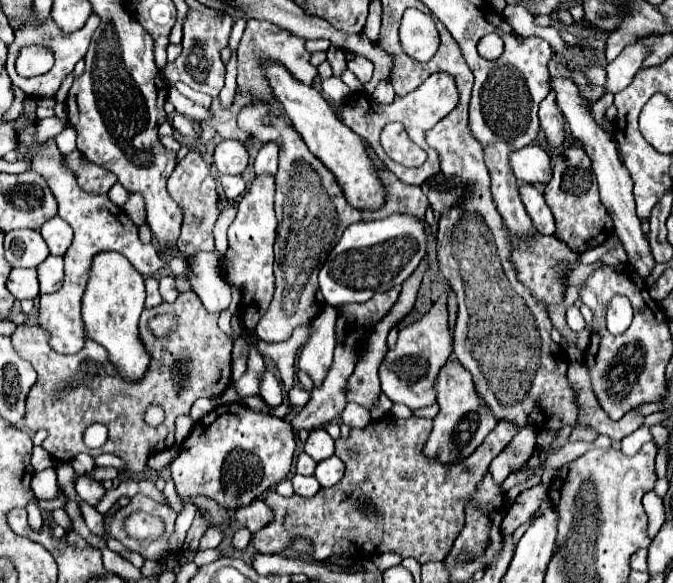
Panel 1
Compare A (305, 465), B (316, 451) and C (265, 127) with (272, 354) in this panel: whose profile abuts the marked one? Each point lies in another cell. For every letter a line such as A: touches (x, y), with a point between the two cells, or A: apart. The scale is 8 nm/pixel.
A: apart
B: apart
C: touches (283, 340)

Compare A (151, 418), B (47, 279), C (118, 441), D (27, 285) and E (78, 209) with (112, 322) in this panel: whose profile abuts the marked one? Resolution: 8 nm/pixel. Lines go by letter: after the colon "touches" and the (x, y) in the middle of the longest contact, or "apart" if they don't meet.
A: apart
B: apart
C: touches (114, 364)
D: apart
E: touches (87, 279)

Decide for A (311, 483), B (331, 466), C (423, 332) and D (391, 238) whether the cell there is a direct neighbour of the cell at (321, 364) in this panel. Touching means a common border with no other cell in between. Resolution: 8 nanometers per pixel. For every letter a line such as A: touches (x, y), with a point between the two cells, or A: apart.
A: apart
B: apart
C: apart
D: touches (331, 305)

